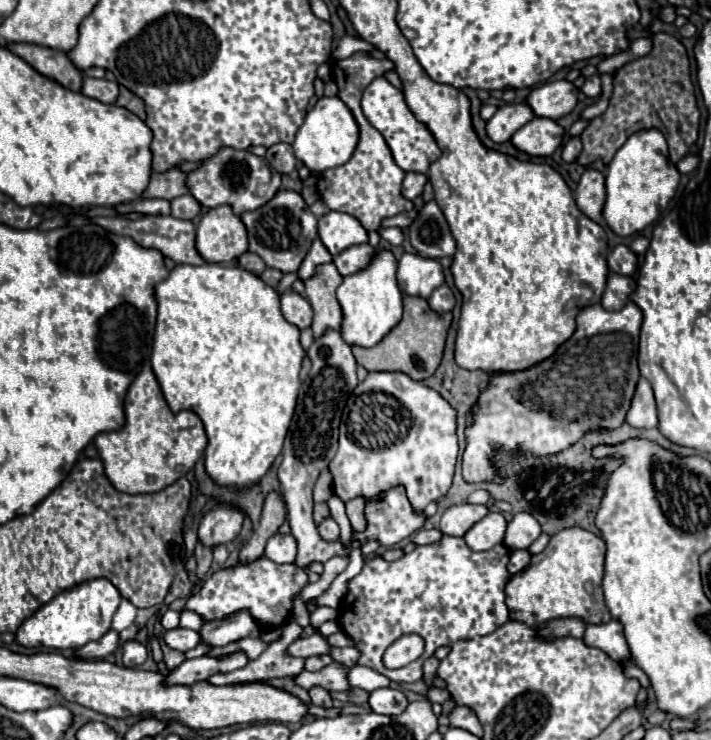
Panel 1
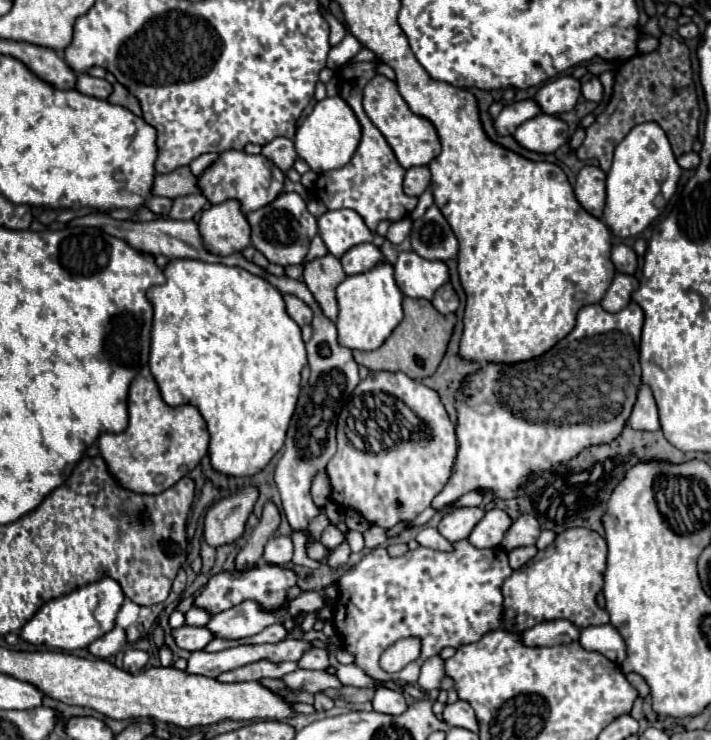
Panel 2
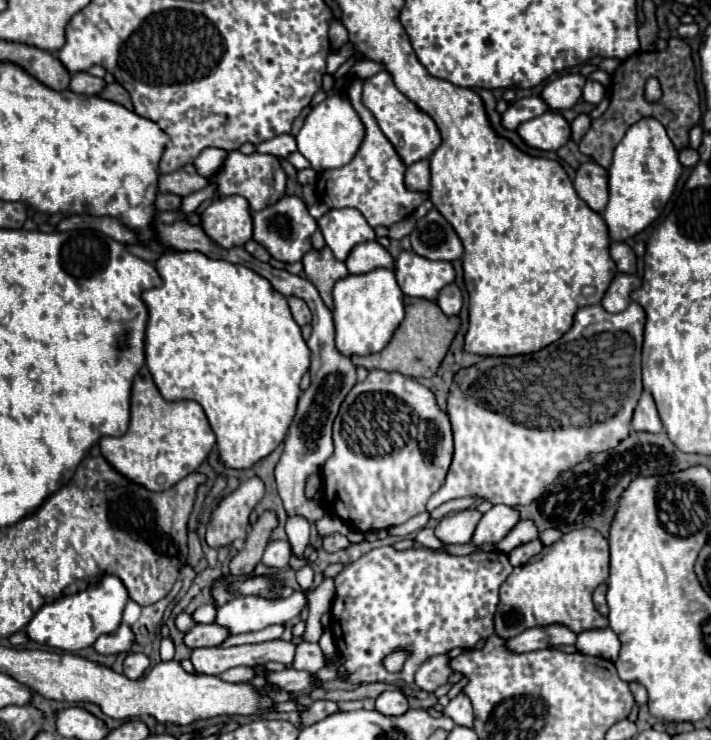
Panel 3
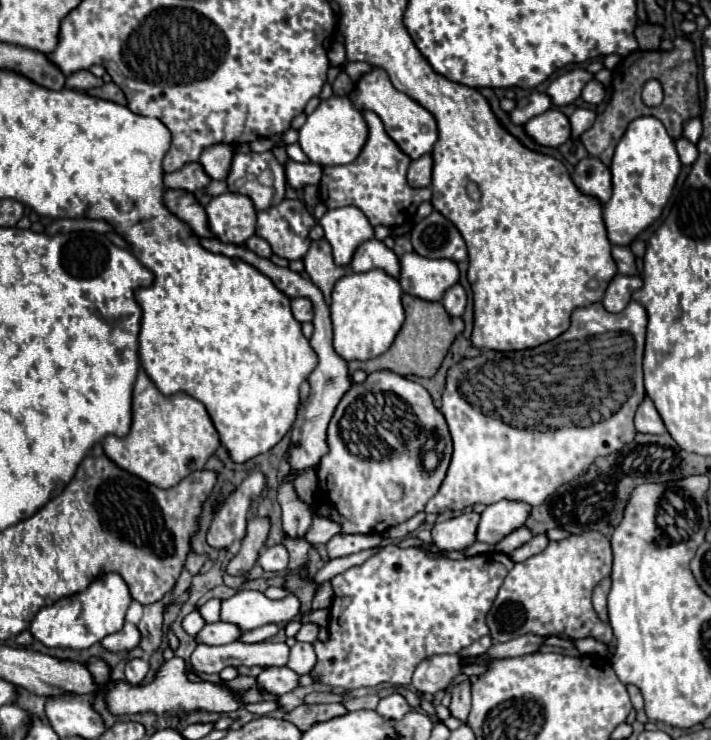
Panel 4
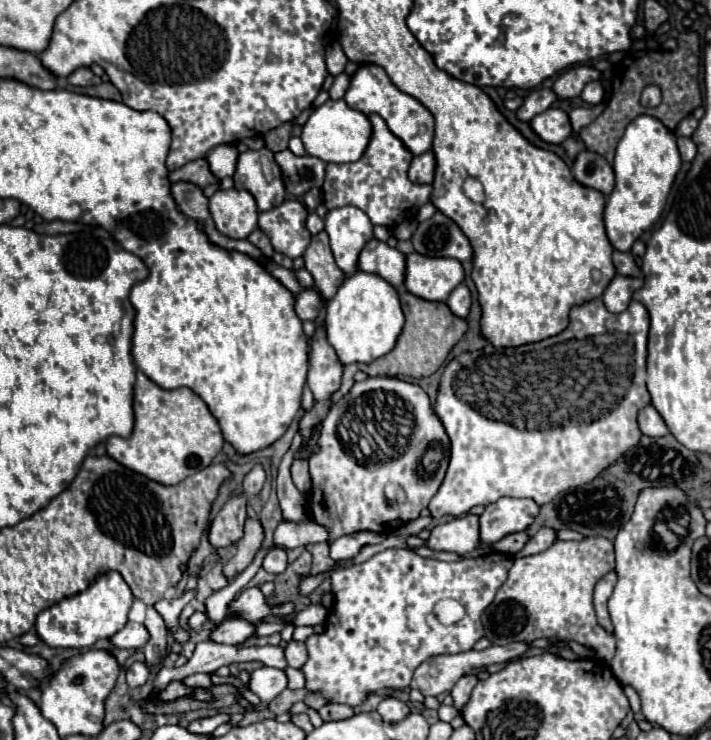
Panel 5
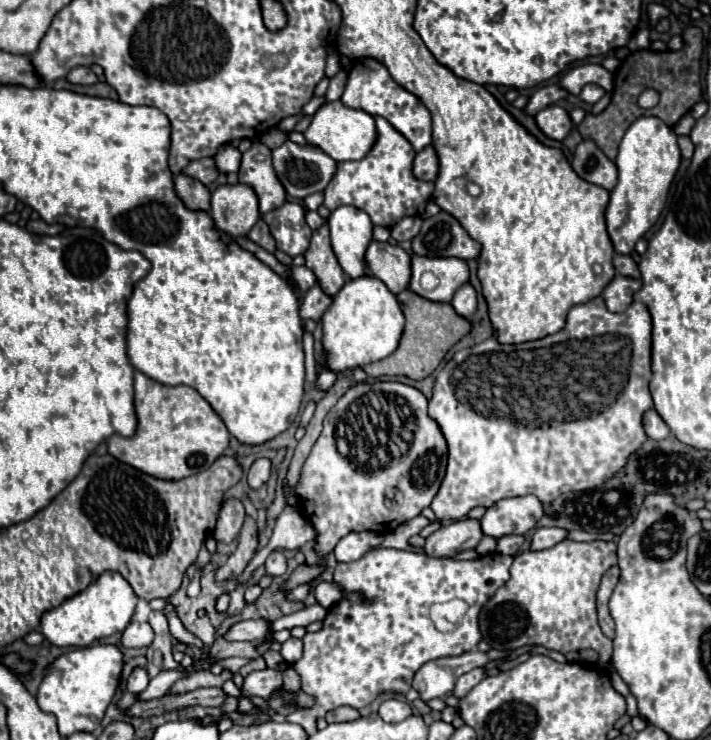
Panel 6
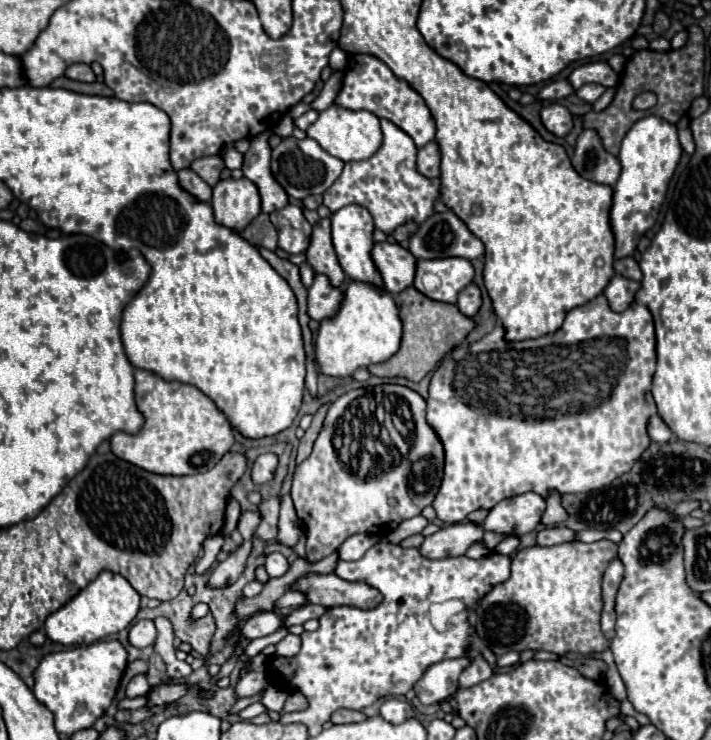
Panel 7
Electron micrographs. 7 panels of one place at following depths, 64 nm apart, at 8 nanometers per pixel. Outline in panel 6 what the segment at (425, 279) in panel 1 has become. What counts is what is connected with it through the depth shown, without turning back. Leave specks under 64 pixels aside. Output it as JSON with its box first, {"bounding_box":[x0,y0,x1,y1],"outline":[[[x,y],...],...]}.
{"bounding_box":[410,256,470,302],"outline":[[[412,256],[410,290],[428,300],[450,302],[454,292],[466,284],[468,278],[470,270],[466,260]]]}

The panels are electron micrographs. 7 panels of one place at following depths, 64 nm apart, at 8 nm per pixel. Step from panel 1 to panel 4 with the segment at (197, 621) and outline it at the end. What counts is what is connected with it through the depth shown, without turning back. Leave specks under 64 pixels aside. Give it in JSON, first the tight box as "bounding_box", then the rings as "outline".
{"bounding_box":[200,598,222,622],"outline":[[[212,598],[200,606],[200,614],[204,616],[206,622],[218,622],[220,620],[220,604],[222,604],[220,598]]]}

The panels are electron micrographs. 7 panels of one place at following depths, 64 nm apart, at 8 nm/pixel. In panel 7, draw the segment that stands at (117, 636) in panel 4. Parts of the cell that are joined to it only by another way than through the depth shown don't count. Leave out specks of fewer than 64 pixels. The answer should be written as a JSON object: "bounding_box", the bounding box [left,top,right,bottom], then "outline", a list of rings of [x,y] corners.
{"bounding_box":[130,620,156,648],"outline":[[[138,620],[132,628],[130,628],[130,644],[136,648],[146,648],[152,646],[156,640],[156,626],[152,620]]]}

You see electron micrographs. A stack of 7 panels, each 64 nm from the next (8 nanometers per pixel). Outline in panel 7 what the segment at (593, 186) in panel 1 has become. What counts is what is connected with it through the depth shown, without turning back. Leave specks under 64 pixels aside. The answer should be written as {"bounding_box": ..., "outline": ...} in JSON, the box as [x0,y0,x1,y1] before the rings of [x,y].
{"bounding_box":[572,130,622,186],"outline":[[[584,130],[578,136],[572,156],[572,166],[580,176],[608,186],[616,184],[622,170],[618,158],[604,150],[596,130]]]}

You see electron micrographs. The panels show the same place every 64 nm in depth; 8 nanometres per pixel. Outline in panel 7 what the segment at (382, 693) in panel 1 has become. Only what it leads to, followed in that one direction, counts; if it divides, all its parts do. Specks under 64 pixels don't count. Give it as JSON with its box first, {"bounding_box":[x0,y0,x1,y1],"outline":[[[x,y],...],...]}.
{"bounding_box":[380,698,416,724],"outline":[[[388,698],[382,708],[380,708],[380,716],[390,722],[390,724],[402,724],[408,718],[414,718],[416,712],[414,708],[406,702],[406,700],[396,700],[396,698]]]}

